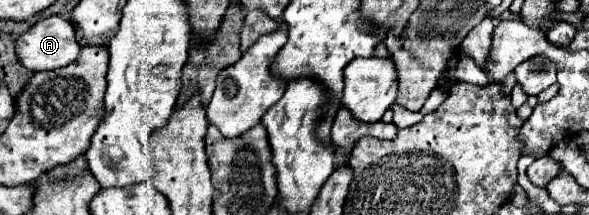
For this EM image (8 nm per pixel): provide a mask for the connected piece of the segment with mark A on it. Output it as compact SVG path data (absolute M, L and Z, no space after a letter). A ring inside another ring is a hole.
M50 16L50 18L36 22L32 28L28 28L16 40L16 56L18 56L20 64L34 72L64 68L78 58L78 52L80 52L80 44L76 44L72 22L68 22L62 16Z

